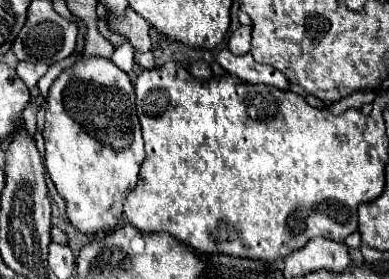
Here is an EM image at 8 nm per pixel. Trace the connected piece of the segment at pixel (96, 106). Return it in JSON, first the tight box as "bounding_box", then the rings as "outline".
{"bounding_box":[43,56,145,234],"outline":[[[79,56],[49,88],[43,140],[45,166],[59,196],[65,200],[71,224],[85,234],[115,228],[123,214],[127,190],[135,188],[145,158],[129,74],[109,58]]]}

